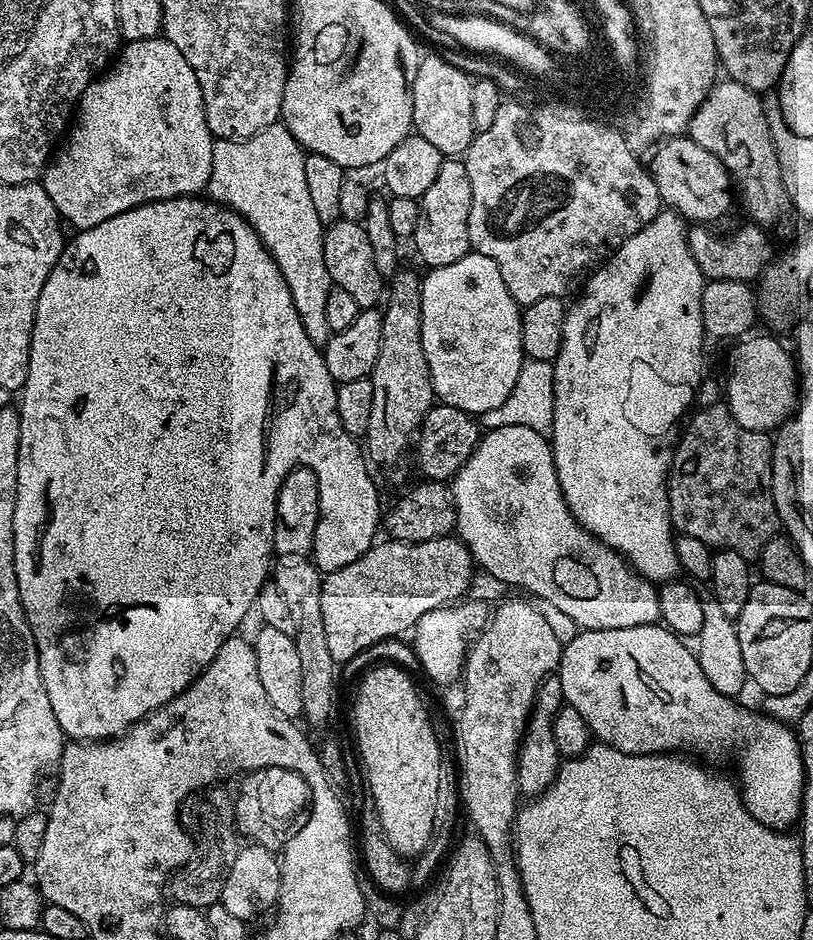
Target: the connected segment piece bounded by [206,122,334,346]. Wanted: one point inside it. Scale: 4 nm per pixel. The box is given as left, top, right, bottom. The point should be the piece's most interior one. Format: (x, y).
(263, 178)

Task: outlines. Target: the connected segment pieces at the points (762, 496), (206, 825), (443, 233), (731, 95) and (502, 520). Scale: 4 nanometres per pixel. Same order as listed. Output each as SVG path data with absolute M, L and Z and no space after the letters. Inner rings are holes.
M723 403L709 404L699 410L701 412L693 411L691 413L691 416L693 415L692 421L690 421L690 416L687 423L683 425L682 431L674 444L672 468L668 472L668 517L672 520L672 527L679 535L698 538L698 542L706 542L706 546L710 549L719 550L725 548L726 550L734 550L734 554L742 554L749 558L759 557L762 546L766 546L766 542L770 542L770 538L777 535L778 532L776 503L772 497L773 437L766 432L755 432L754 430L746 430L746 426L738 426L738 422L728 413L727 407Z
M209 786L193 792L180 806L180 824L192 839L194 851L182 868L168 878L166 892L176 904L207 909L217 903L231 868L233 856L238 851L238 833L235 822L235 799L224 786Z
M445 158L442 170L434 178L430 190L422 194L419 199L420 217L417 229L414 230L411 243L416 243L416 252L420 260L428 268L441 268L450 266L450 262L458 262L470 251L470 174L466 174L463 159Z
M727 78L721 79L708 93L708 97L702 102L702 106L694 114L694 118L688 124L687 135L698 146L710 150L723 162L732 177L735 187L738 189L738 196L744 199L744 208L753 216L751 218L757 225L769 226L784 212L784 207L789 207L788 193L784 190L784 179L778 162L778 154L774 146L772 131L768 125L768 114L766 104L757 93L751 92L746 86L742 86L736 80Z
M507 424L497 428L488 428L481 435L474 454L470 454L470 458L452 477L450 493L453 506L456 508L455 535L467 546L475 563L483 571L494 574L494 578L502 578L502 582L513 589L525 588L526 591L533 592L537 596L537 598L535 597L537 601L545 600L550 607L557 608L566 619L573 620L577 624L575 626L577 629L590 632L594 630L626 630L626 626L646 626L647 624L655 624L660 620L660 594L657 585L636 573L619 552L615 552L613 548L601 542L597 536L587 532L566 506L562 486L558 486L558 474L554 466L552 445L545 433L534 430L525 424Z

